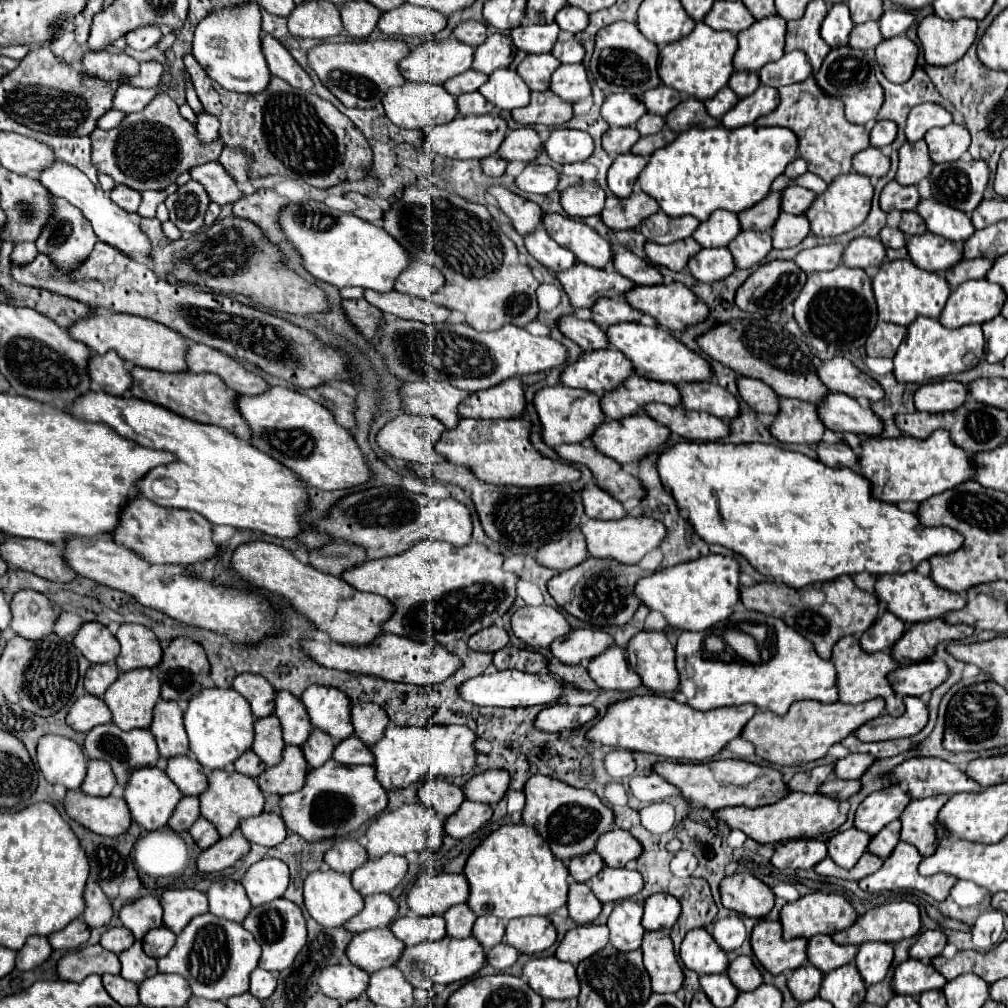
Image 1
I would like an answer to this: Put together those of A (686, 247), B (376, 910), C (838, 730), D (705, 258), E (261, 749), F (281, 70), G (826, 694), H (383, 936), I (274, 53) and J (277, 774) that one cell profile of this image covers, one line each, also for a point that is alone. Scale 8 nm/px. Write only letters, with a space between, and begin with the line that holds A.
A
B
C
D
E
F I
G
H
J

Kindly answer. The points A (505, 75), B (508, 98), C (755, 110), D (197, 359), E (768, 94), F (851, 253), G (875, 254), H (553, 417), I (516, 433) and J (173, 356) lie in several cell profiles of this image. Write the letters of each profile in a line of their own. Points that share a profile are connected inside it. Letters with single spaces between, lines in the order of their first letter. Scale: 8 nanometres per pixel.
A B
C E
D
F G
H
I
J

